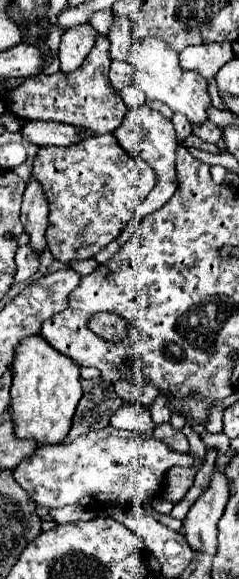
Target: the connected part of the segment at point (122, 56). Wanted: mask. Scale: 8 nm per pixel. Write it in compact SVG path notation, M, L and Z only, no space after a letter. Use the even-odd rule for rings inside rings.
M116 17L112 25L112 33L108 33L110 39L110 57L114 61L126 61L130 47L132 47L132 33L130 33L130 21L126 17Z

